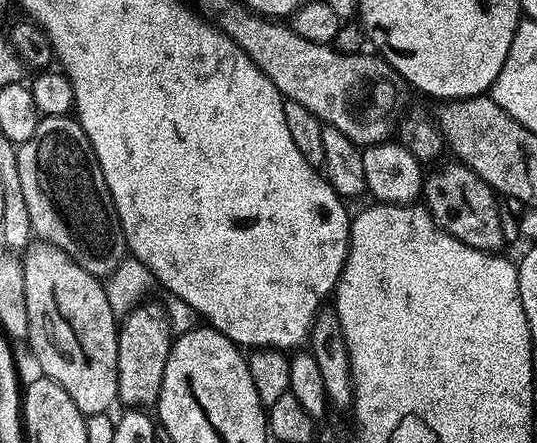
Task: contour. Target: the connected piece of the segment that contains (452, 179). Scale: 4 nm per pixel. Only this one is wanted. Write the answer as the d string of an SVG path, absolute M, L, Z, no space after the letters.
M451 163L445 167L441 173L436 173L427 178L424 183L423 200L426 202L426 208L436 221L450 235L454 235L462 243L466 243L475 249L481 249L483 253L499 254L502 247L505 248L506 242L502 233L502 207L499 203L497 194L488 186L483 179L473 169L468 169L465 165Z

